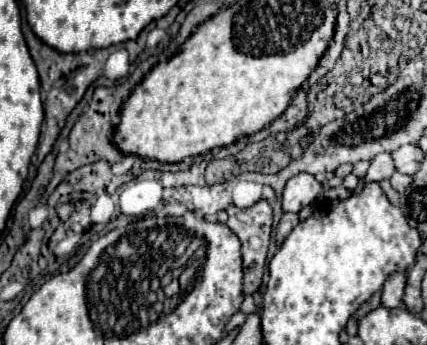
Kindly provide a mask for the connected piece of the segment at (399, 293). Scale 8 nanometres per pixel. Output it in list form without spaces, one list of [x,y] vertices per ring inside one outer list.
[[[392,273],[382,289],[382,305],[388,309],[402,307],[404,299],[404,287],[406,287],[406,275],[404,273]]]

